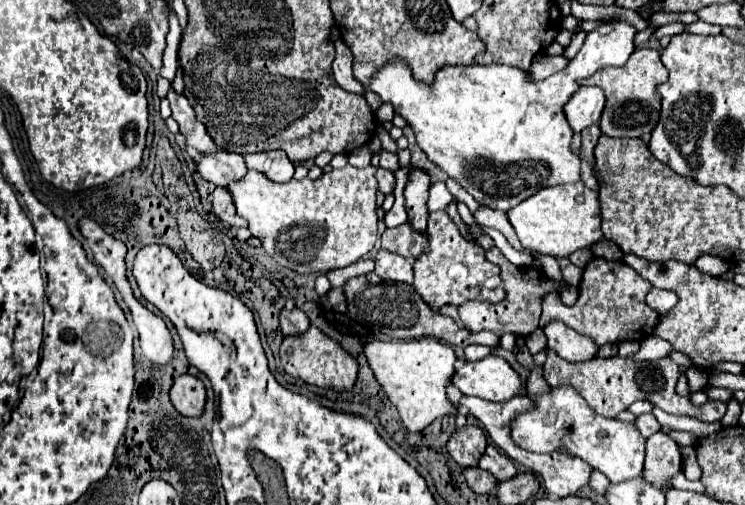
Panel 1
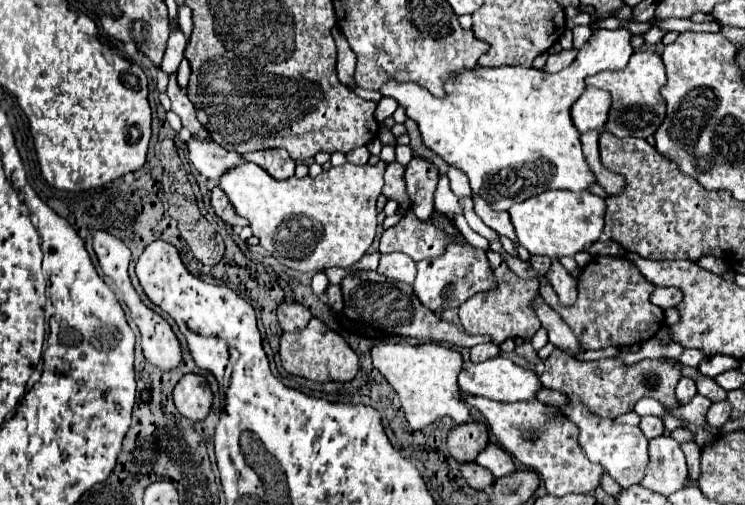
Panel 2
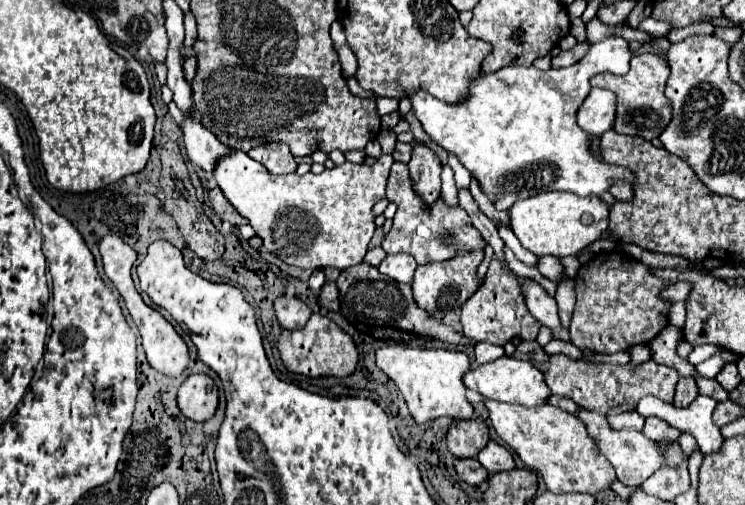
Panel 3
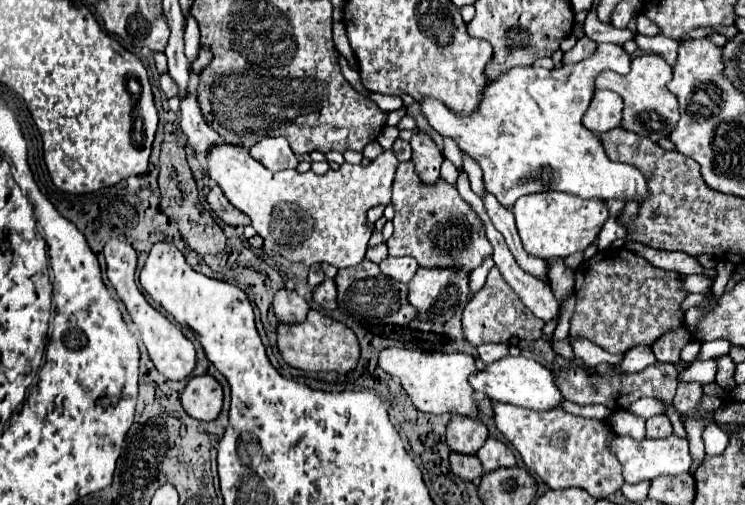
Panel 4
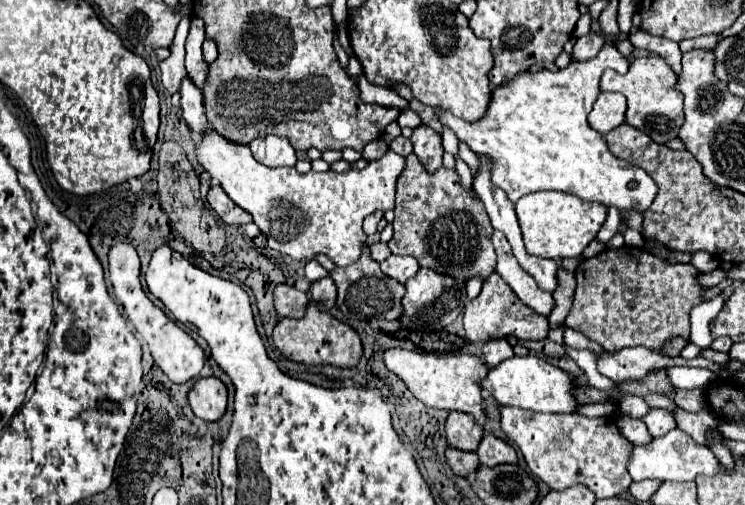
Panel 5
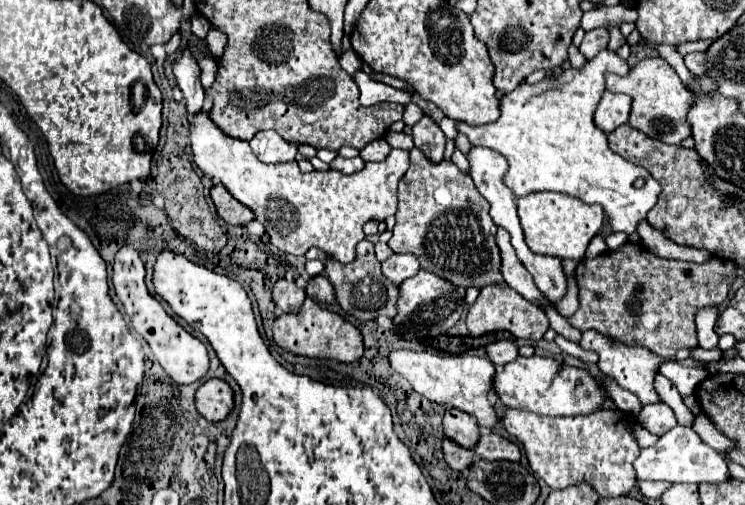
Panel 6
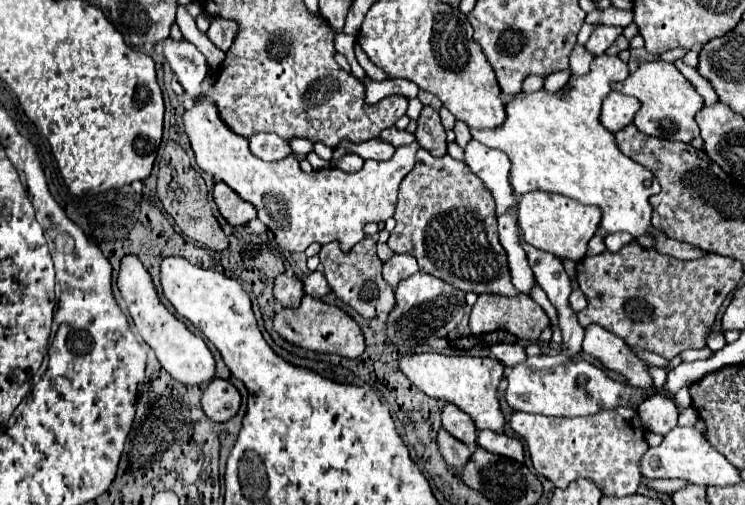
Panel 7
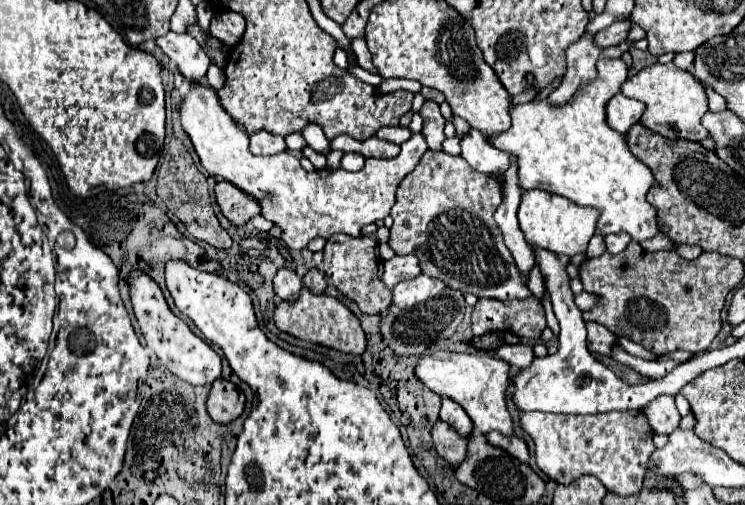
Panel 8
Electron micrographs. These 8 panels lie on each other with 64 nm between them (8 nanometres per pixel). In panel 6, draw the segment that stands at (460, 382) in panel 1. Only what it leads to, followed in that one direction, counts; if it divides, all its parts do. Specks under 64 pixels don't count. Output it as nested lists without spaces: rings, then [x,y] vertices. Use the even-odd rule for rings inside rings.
[[[520,356],[518,360],[508,362],[494,374],[492,388],[504,406],[546,416],[590,414],[596,412],[606,400],[604,388],[592,374],[580,368],[566,366],[546,356],[530,356],[530,358]]]

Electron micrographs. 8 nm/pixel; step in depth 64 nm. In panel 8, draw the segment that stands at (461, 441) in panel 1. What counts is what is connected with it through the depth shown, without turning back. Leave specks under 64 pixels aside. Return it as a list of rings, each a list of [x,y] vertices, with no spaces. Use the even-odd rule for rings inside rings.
[[[442,400],[440,420],[444,420],[448,426],[452,426],[460,436],[468,438],[474,432],[472,420],[468,420],[468,414],[454,402],[454,400]]]

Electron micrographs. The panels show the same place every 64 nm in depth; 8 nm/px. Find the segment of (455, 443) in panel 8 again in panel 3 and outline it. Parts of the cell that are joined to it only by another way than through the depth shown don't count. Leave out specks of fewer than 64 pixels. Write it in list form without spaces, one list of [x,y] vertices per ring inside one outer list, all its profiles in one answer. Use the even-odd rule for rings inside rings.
[[[476,458],[470,460],[454,460],[454,468],[458,472],[458,476],[468,482],[470,486],[482,486],[488,480],[488,472],[480,466],[480,462]]]

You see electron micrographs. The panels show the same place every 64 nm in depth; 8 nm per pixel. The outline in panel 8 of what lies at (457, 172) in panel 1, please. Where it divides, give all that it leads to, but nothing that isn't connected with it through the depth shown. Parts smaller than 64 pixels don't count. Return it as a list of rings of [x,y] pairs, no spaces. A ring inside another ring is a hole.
[[[604,58],[596,62],[596,80],[582,84],[578,92],[562,106],[544,100],[532,100],[510,108],[512,126],[498,136],[490,136],[488,144],[516,156],[518,186],[522,190],[546,190],[564,196],[580,206],[598,208],[598,230],[606,234],[626,232],[636,242],[644,242],[658,234],[656,208],[646,202],[646,194],[656,180],[642,164],[628,152],[624,134],[608,128],[604,106],[620,92],[620,84],[628,78],[628,66],[620,58]]]

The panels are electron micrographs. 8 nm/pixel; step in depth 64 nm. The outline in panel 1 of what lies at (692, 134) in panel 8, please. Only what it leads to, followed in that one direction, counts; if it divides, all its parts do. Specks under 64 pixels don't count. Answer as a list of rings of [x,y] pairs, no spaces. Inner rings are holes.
[[[636,48],[630,56],[630,60],[616,68],[600,68],[590,78],[580,80],[580,86],[598,86],[604,90],[606,104],[600,116],[600,130],[606,136],[612,138],[640,138],[642,134],[650,134],[656,126],[656,120],[660,116],[660,100],[656,94],[658,84],[666,82],[668,70],[660,60],[660,52],[652,48]]]

